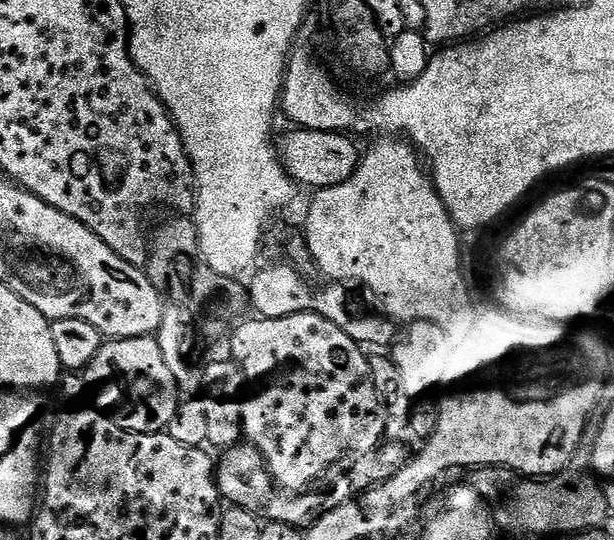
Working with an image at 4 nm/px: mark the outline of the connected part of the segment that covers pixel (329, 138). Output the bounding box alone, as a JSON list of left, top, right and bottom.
[276,127,360,191]

